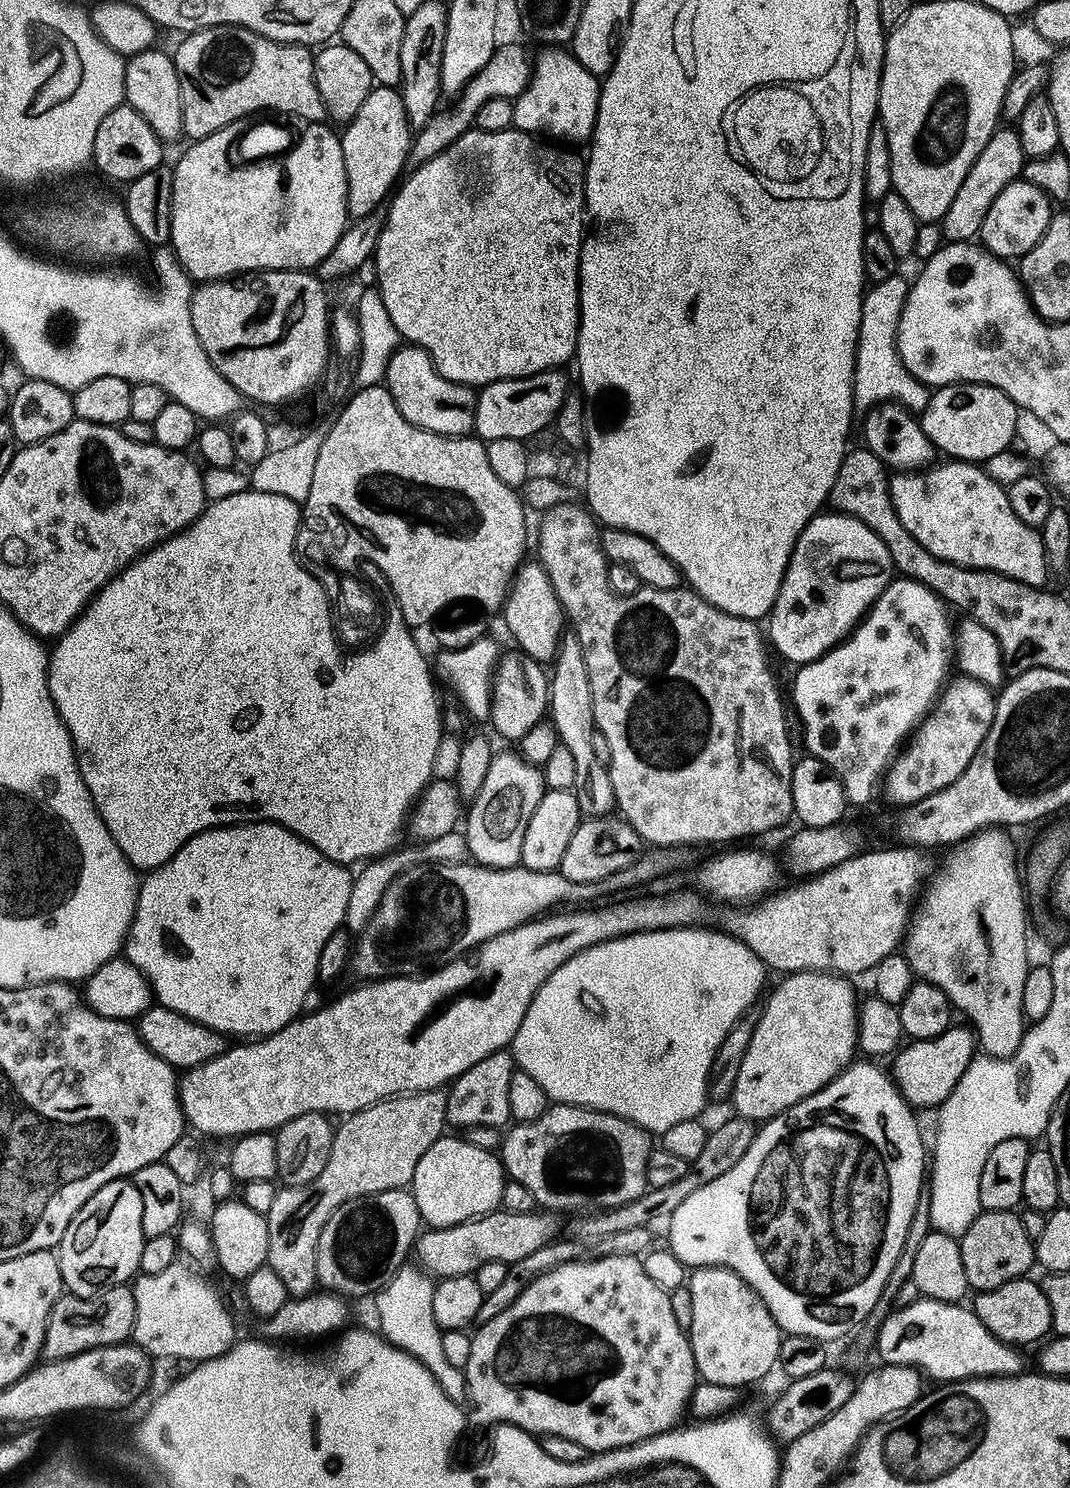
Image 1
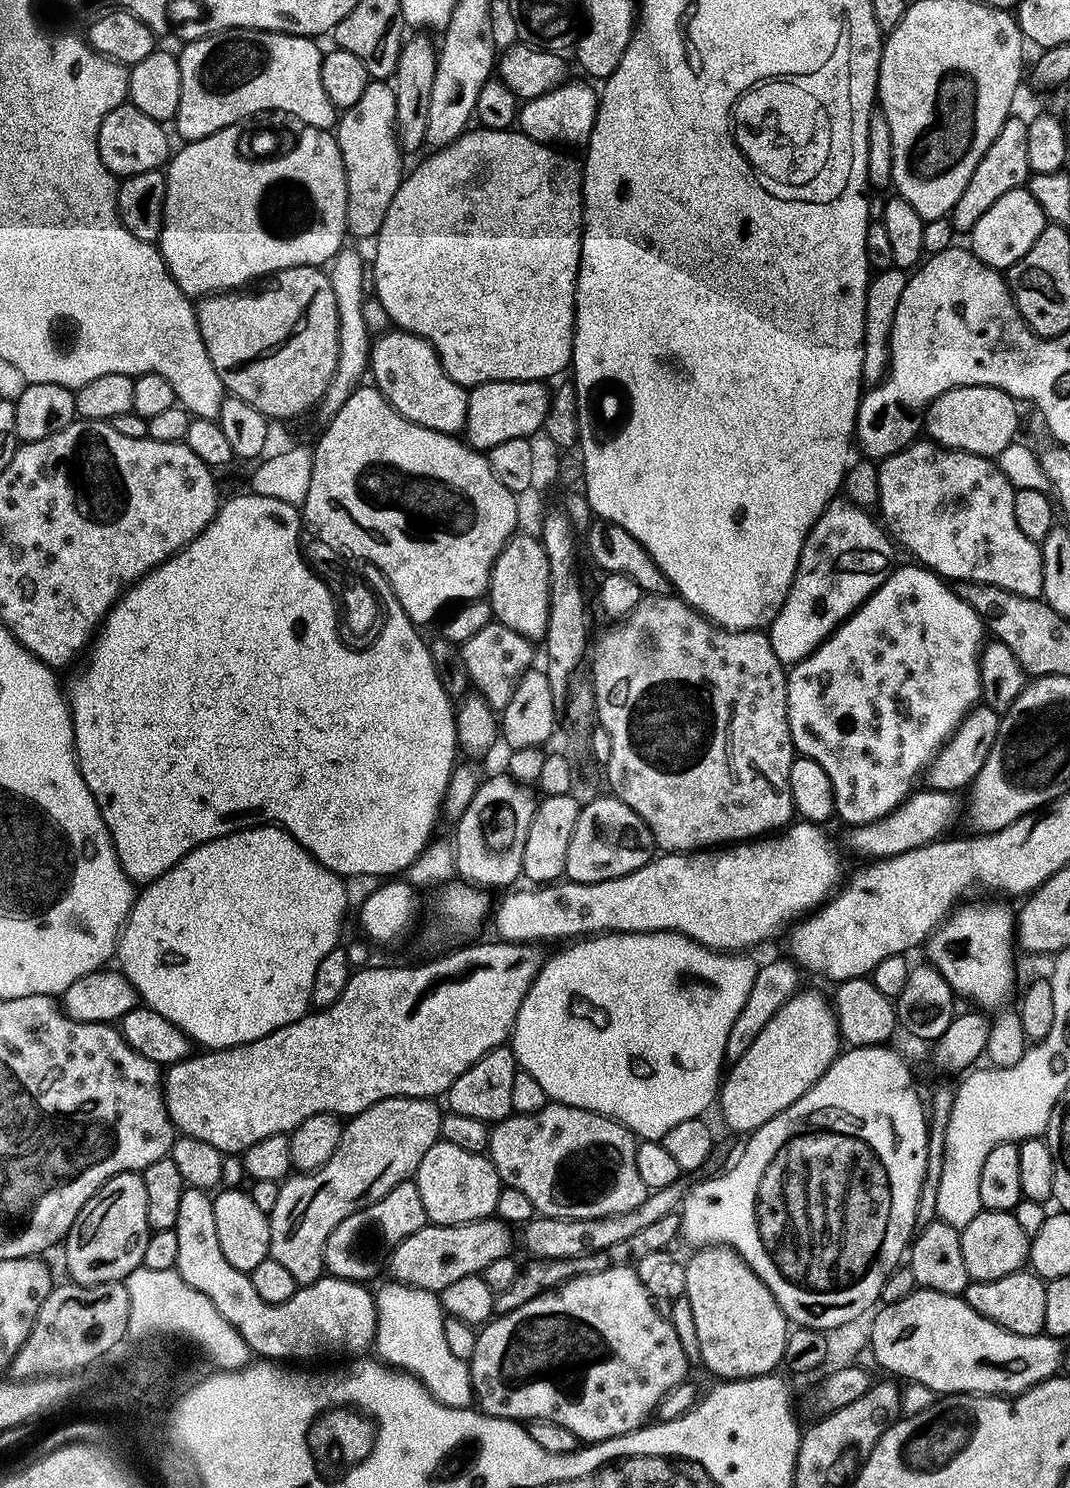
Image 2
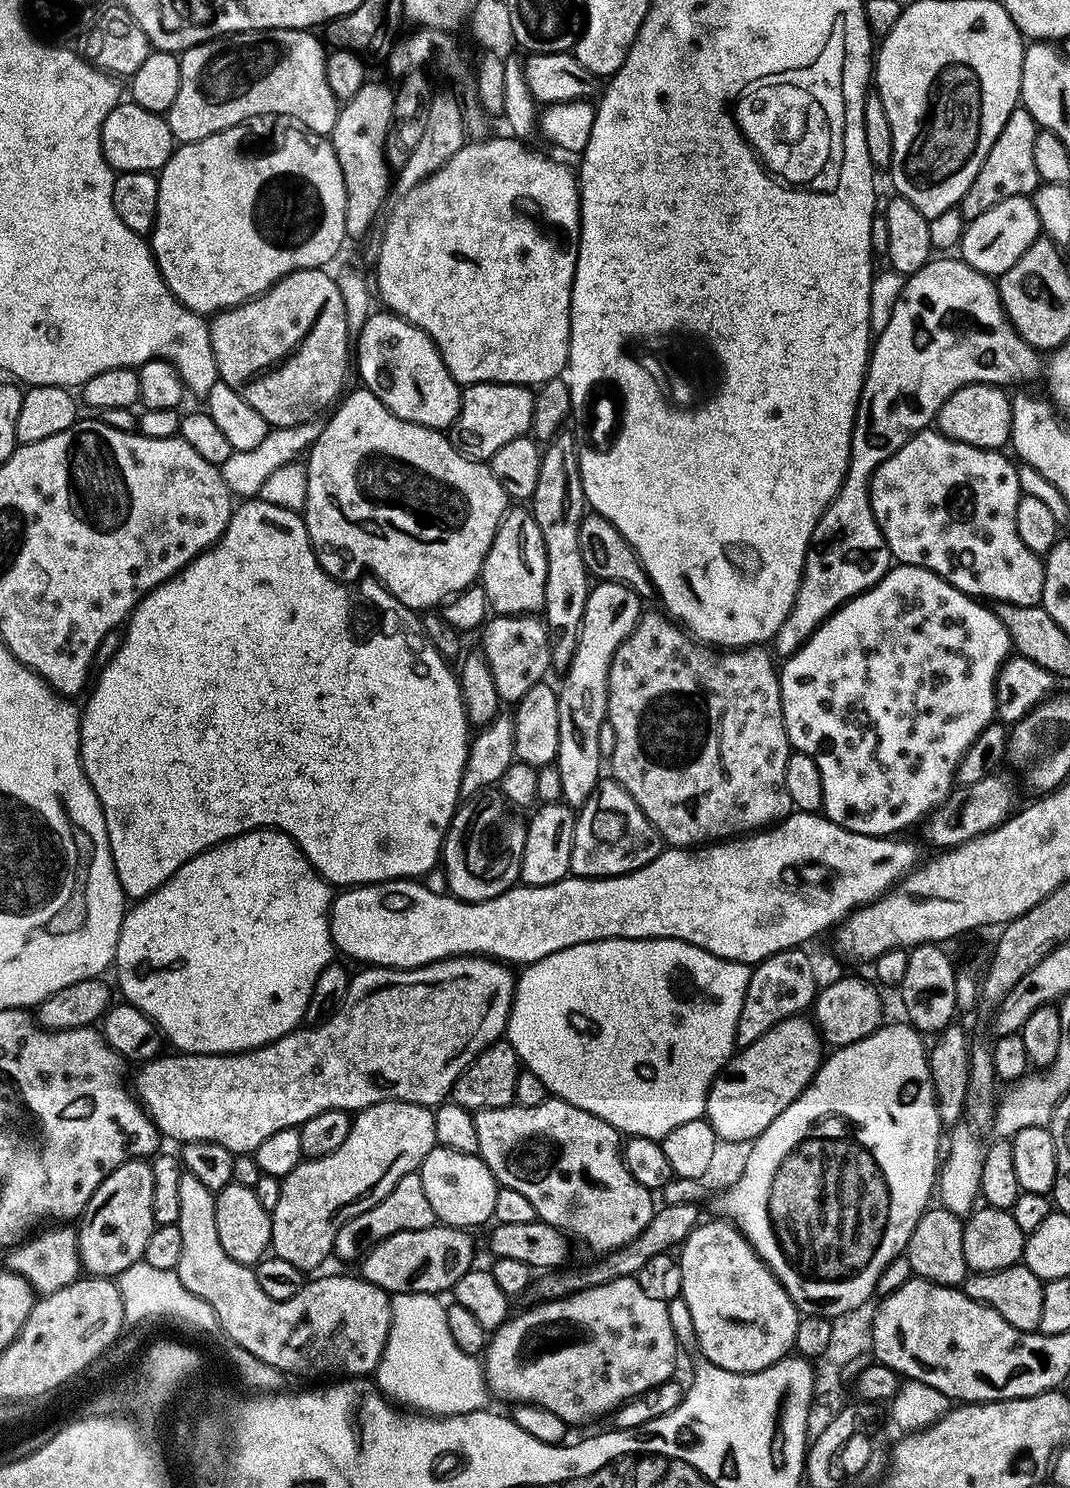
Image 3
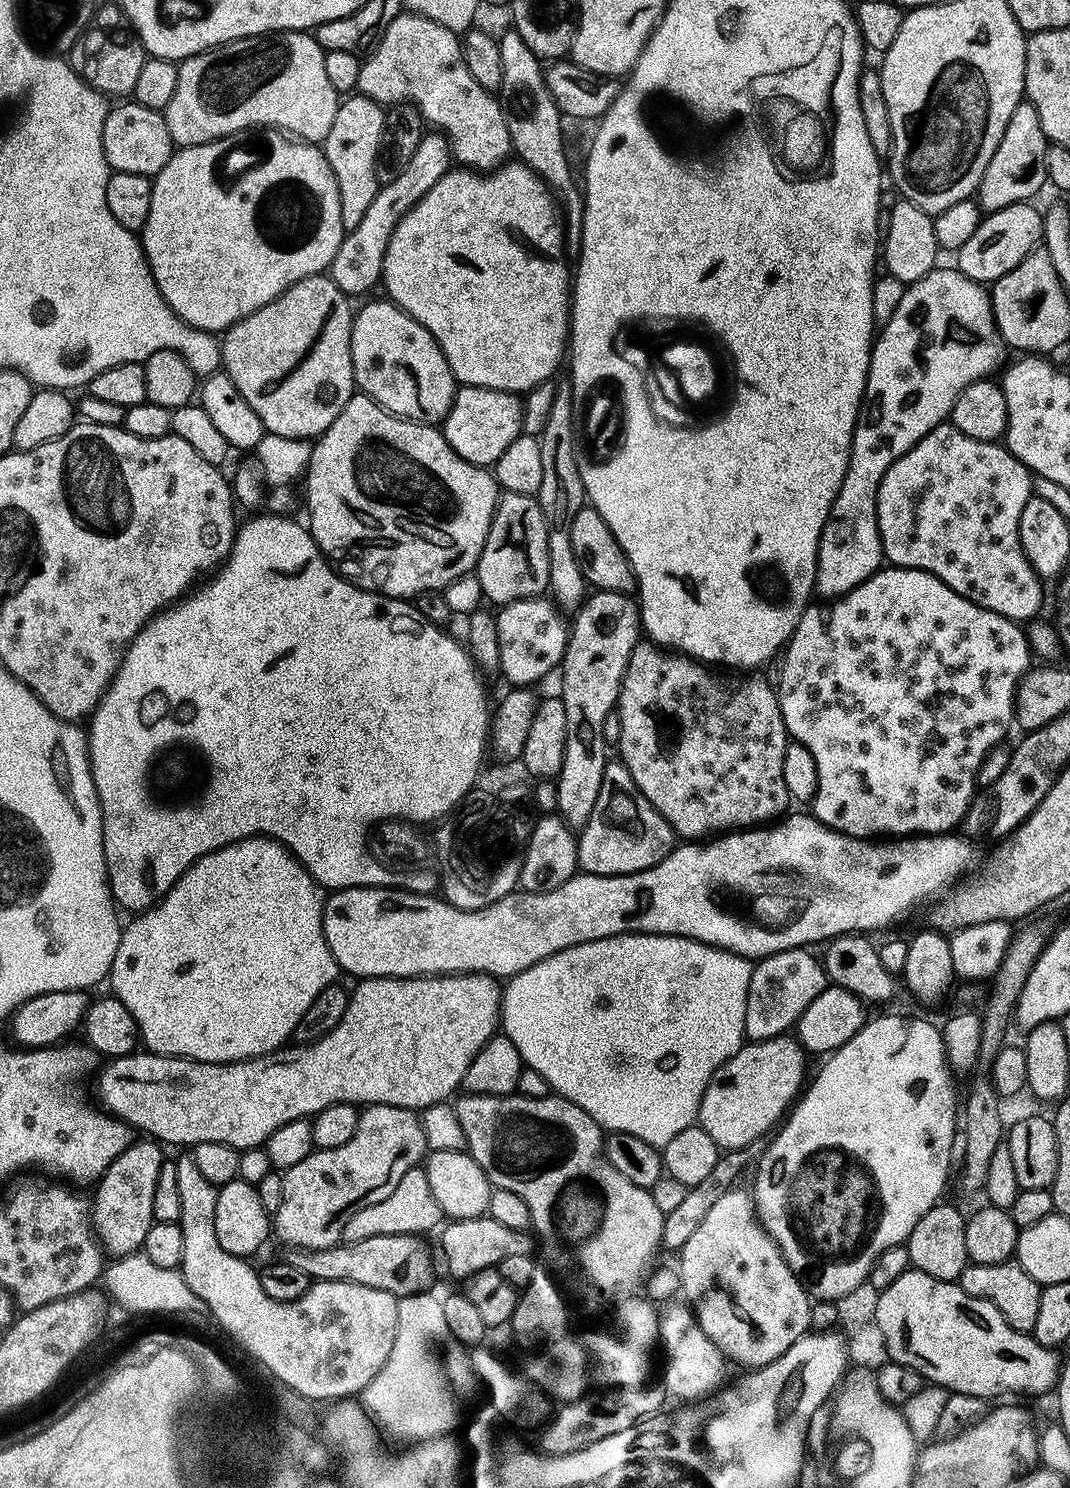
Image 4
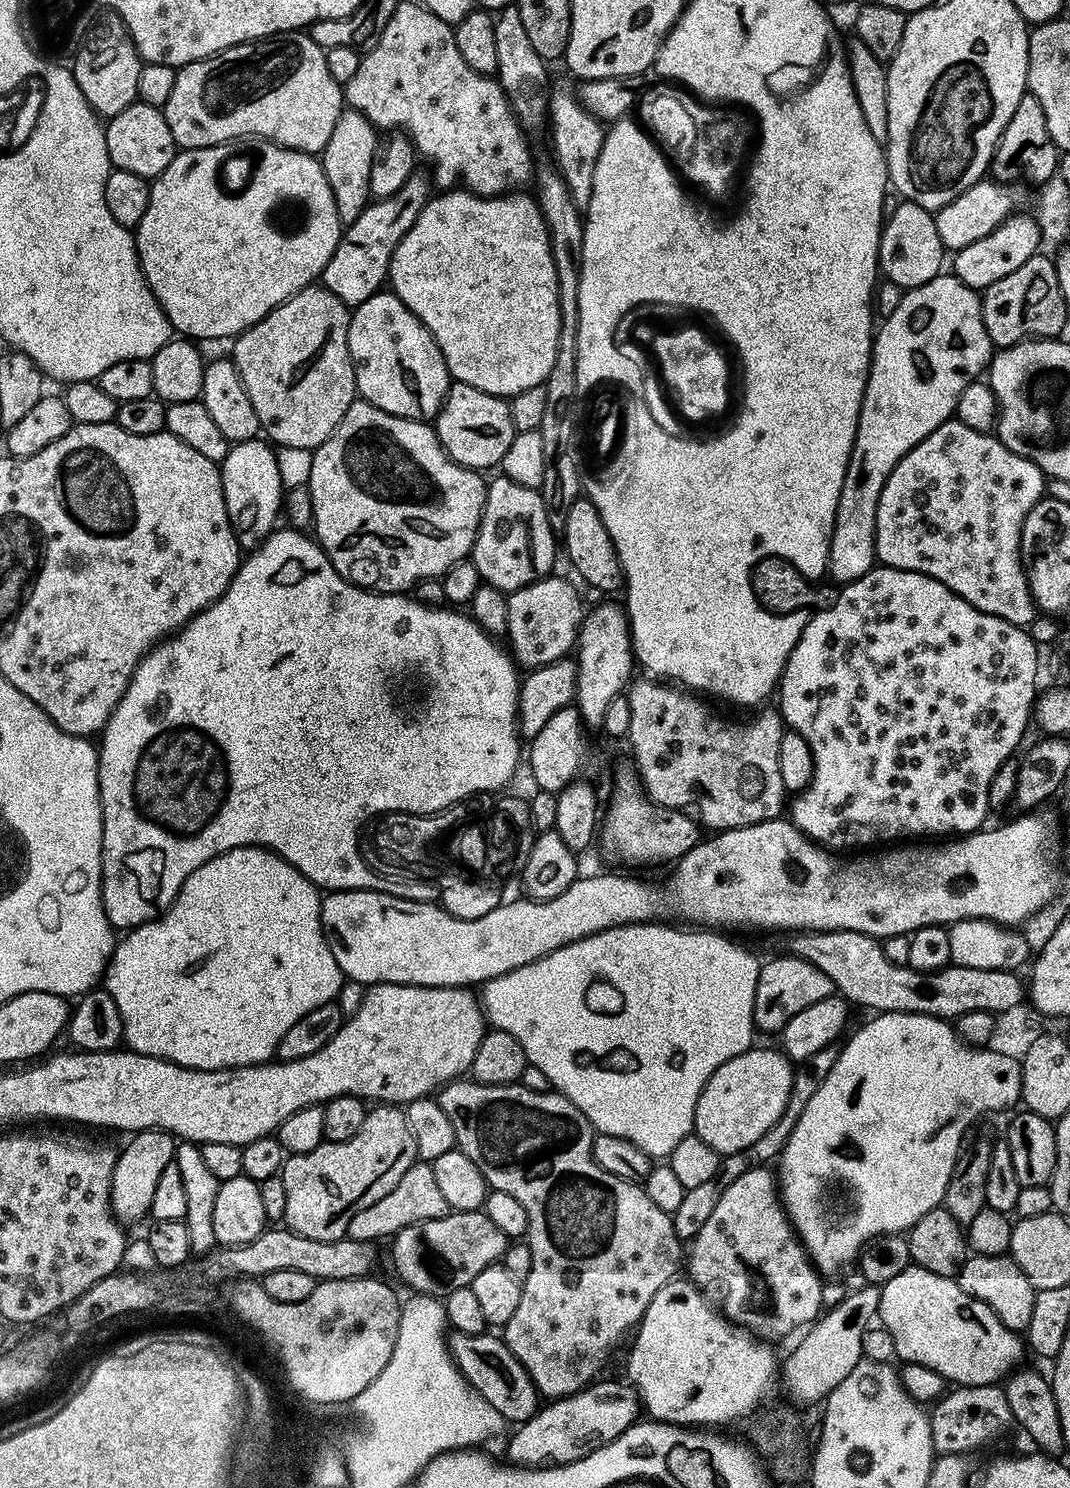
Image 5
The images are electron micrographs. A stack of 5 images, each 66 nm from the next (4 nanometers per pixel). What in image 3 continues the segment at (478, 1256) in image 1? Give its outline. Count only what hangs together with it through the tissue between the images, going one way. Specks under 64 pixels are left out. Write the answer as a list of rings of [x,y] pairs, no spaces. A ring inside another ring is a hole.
[[[433,1226],[422,1230],[406,1230],[378,1242],[373,1248],[363,1253],[364,1261],[358,1269],[359,1275],[366,1282],[378,1286],[382,1291],[395,1294],[397,1292],[421,1292],[422,1294],[444,1294],[456,1283],[462,1274],[474,1267],[472,1260],[476,1256],[476,1244],[472,1241],[473,1233],[463,1228]]]

